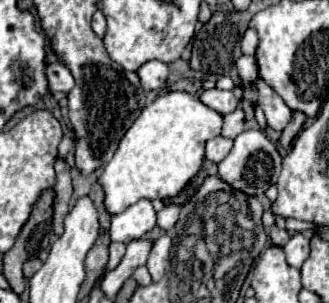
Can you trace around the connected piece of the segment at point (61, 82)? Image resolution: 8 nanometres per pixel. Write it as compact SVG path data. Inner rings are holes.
M50 61L48 63L48 83L50 83L52 93L56 93L56 91L70 93L72 87L74 87L74 77L64 63Z

